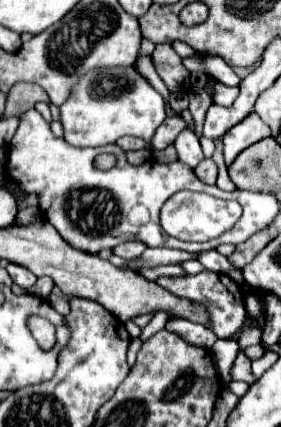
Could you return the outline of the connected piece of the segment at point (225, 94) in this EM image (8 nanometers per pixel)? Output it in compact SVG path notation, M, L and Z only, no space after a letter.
M219 83L219 87L215 87L215 97L213 97L213 101L219 103L219 105L225 105L225 107L231 107L233 101L237 99L237 93L239 93L237 87L227 87L227 85Z

